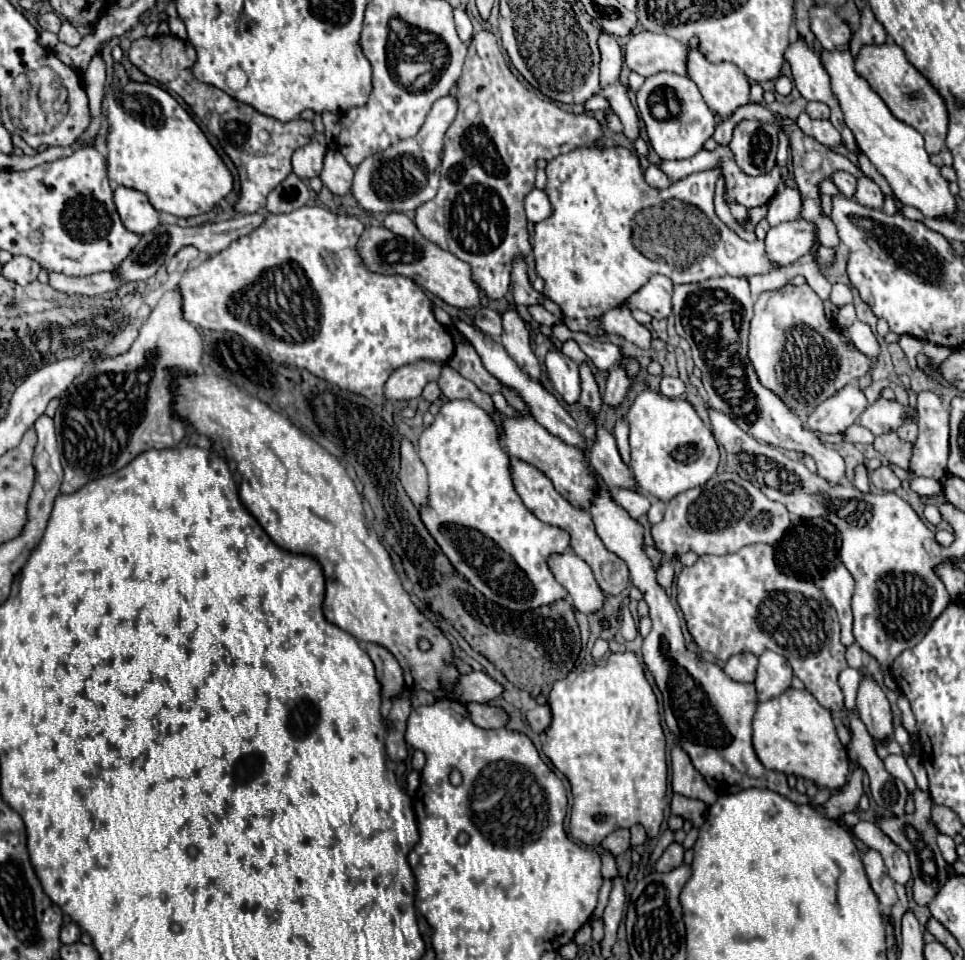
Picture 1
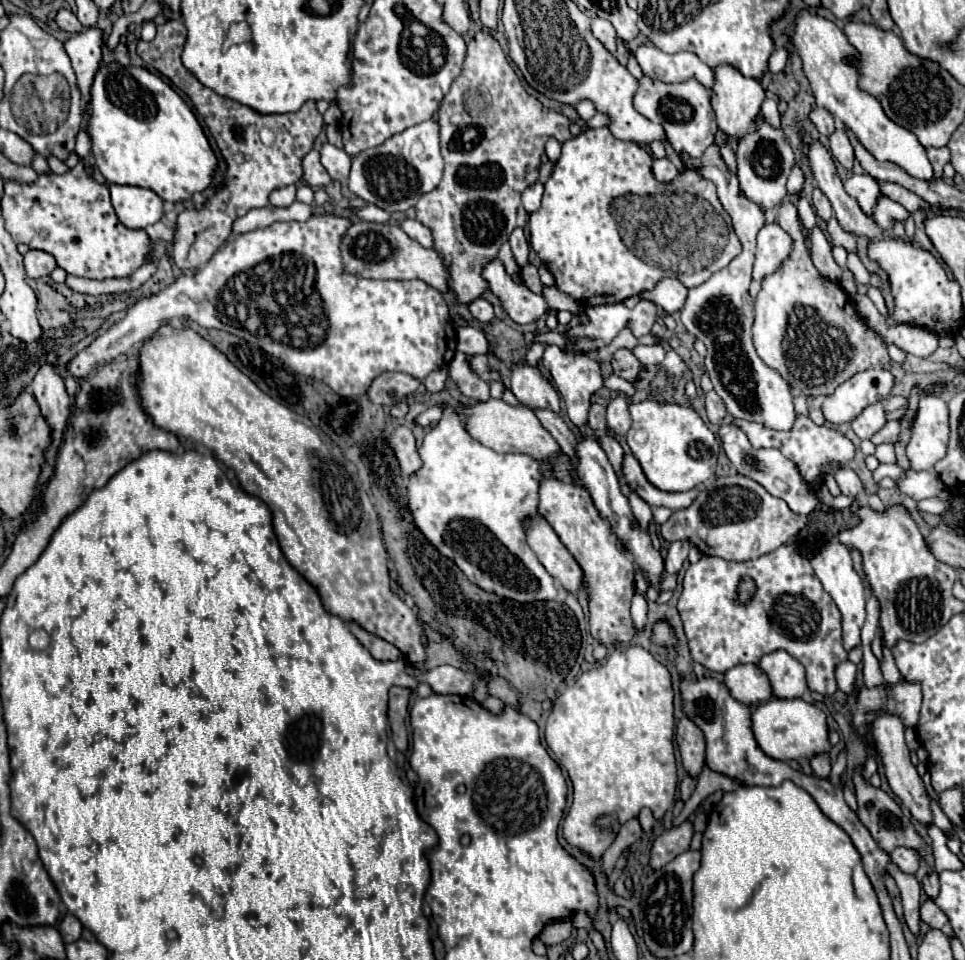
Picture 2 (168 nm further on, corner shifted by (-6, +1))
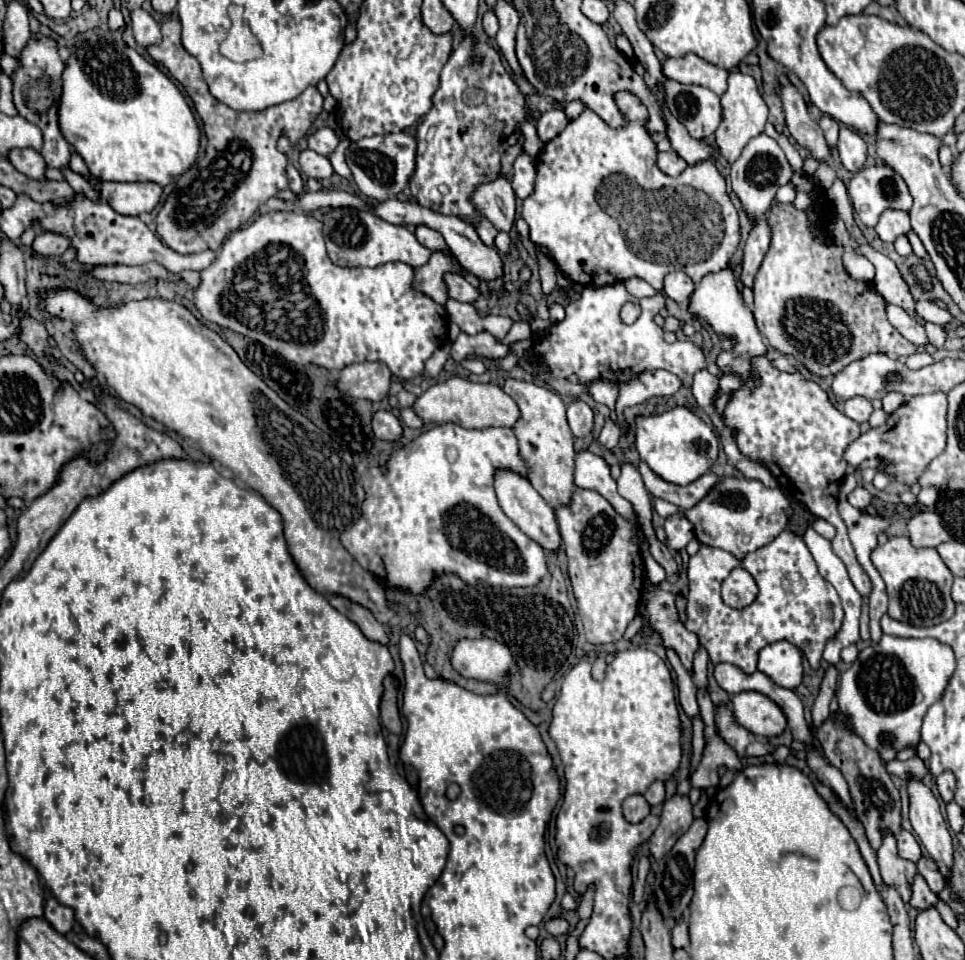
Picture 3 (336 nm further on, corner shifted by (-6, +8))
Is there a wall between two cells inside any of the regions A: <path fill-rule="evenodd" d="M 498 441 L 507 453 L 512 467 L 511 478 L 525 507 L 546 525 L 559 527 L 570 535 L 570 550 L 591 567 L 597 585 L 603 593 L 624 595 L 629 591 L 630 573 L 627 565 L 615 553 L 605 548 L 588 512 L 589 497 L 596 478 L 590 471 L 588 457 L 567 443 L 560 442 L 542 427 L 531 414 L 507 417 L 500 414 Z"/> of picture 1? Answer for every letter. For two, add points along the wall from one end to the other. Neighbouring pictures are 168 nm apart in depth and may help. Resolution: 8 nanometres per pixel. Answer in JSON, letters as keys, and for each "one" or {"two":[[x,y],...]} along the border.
{"A":{"two":[[510,458],[518,458],[538,468],[559,493],[576,506],[587,510]]}}

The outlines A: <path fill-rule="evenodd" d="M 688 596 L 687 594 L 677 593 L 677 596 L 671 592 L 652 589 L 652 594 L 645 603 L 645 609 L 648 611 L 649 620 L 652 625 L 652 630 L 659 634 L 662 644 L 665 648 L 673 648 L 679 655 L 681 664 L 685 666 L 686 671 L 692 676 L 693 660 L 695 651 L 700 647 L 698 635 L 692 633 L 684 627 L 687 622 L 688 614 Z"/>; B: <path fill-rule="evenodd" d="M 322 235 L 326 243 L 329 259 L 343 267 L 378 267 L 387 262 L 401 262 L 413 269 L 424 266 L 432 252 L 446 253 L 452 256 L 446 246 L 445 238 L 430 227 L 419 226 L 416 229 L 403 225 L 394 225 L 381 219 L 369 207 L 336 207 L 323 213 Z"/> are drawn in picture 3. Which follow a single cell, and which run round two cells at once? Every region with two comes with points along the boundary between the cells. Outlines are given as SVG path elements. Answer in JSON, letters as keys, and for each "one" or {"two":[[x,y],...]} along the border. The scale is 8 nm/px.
{"A":{"two":[[676,596],[674,606],[677,617],[683,623]]},"B":{"two":[[413,229],[412,231],[416,238],[431,252]]}}

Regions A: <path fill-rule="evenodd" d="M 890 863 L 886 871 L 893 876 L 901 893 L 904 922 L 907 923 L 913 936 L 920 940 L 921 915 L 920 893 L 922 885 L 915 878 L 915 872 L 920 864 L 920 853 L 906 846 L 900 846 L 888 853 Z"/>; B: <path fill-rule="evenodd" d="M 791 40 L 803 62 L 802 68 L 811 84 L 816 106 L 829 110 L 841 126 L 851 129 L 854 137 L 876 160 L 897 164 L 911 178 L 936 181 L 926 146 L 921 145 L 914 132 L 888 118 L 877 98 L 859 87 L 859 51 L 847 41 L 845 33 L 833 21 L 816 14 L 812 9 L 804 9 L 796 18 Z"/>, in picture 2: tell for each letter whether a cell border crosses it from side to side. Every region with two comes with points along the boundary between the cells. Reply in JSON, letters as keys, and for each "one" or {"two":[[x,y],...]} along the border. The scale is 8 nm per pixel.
{"A":{"two":[[890,863],[901,871],[914,875]]},"B":"one"}

